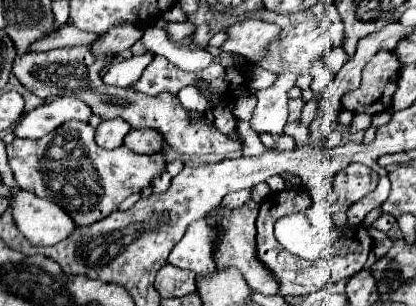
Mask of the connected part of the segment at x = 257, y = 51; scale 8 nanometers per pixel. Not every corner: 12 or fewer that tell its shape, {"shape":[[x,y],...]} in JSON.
{"shape":[[245,19],[227,31],[221,47],[261,61],[281,27]]}

